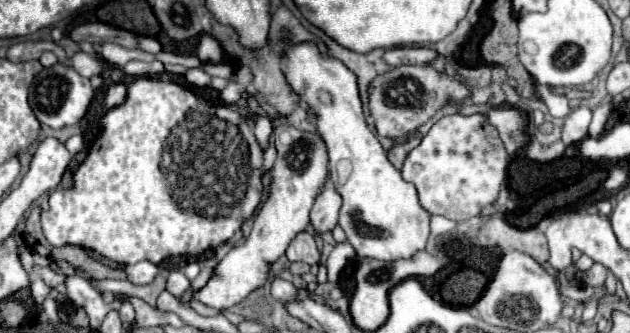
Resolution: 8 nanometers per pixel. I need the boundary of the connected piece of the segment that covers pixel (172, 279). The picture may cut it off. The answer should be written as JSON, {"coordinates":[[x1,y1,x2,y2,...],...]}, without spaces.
{"coordinates":[[170,270,167,277,166,290,175,297,180,297,188,289,190,289,190,281,186,279,186,275,182,273,182,270]]}

